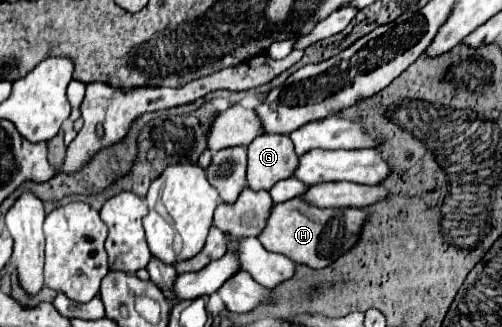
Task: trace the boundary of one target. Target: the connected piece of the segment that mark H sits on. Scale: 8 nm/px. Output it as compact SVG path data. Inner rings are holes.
M290 199L276 203L266 219L266 227L260 231L260 243L274 253L282 253L296 263L322 269L346 253L358 239L360 227L368 213L358 207L340 207L340 209L318 209L302 199Z

